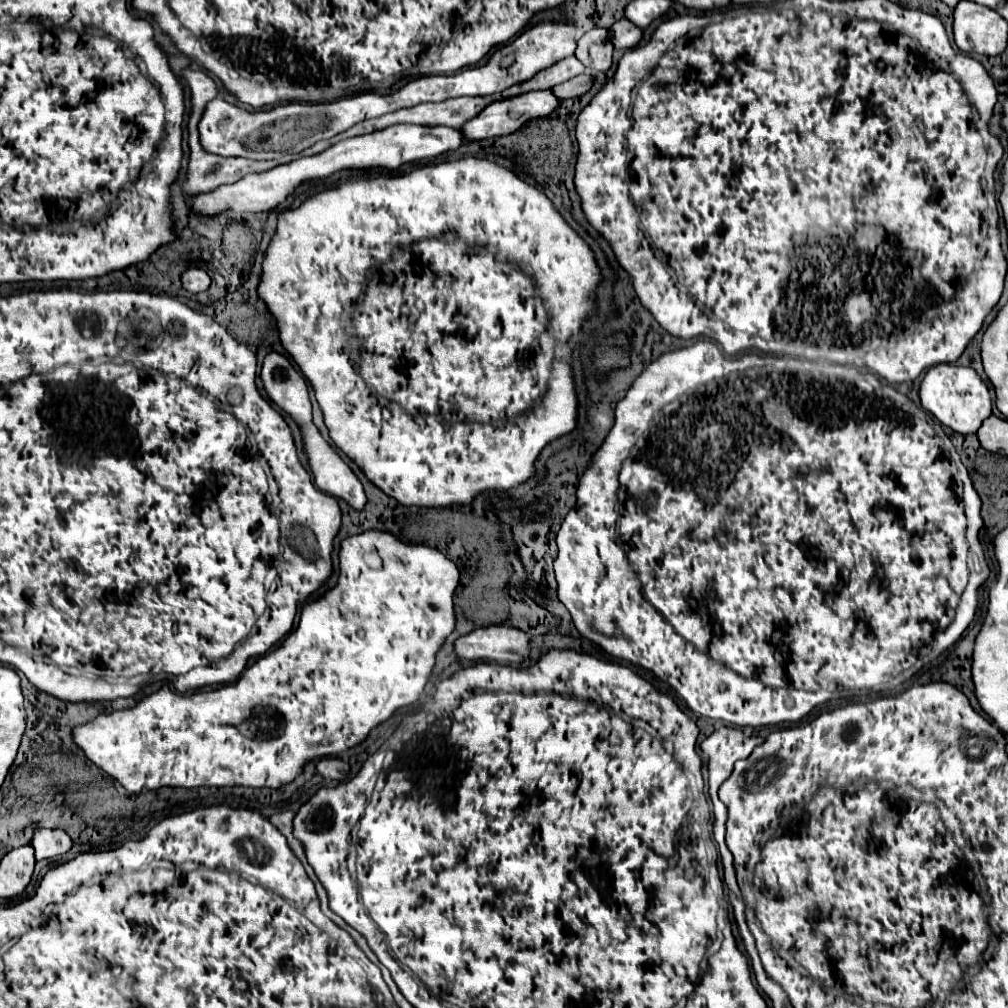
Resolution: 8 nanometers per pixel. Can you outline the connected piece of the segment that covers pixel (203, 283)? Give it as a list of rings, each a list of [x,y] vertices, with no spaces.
[[[187,269],[183,275],[181,275],[181,281],[183,281],[183,289],[187,289],[189,293],[201,293],[209,287],[211,279],[209,275],[203,271],[203,269]]]

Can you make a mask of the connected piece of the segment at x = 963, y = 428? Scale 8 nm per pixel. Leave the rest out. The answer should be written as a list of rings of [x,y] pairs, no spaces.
[[[945,363],[931,367],[921,381],[919,399],[921,407],[929,411],[941,425],[961,435],[977,433],[981,421],[987,415],[991,415],[991,391],[987,383],[971,367],[945,365]]]

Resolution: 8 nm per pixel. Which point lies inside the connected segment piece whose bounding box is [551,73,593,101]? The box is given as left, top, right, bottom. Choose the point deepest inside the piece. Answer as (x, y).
(577, 86)

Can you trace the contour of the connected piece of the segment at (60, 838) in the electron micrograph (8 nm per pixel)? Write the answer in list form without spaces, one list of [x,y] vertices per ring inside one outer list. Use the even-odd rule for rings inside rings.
[[[35,829],[31,847],[35,849],[35,859],[53,859],[57,855],[63,855],[71,849],[73,841],[63,829]]]

